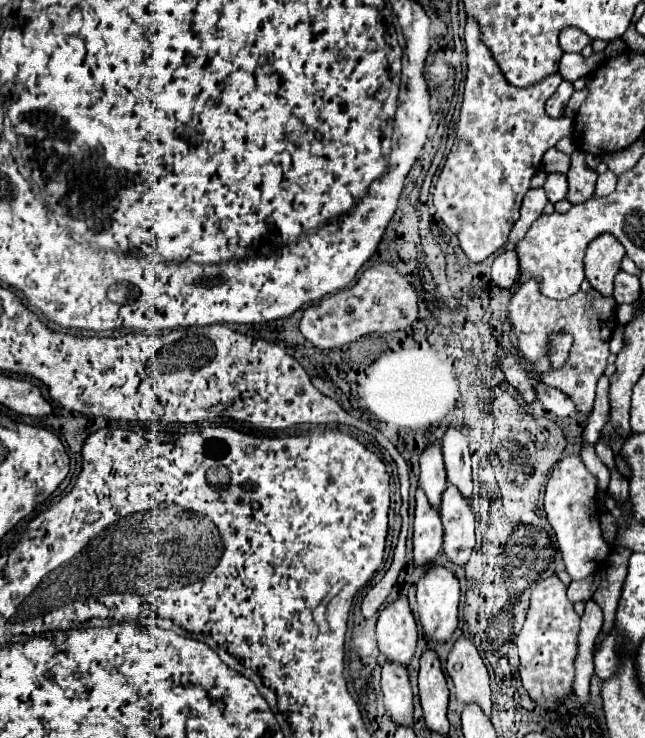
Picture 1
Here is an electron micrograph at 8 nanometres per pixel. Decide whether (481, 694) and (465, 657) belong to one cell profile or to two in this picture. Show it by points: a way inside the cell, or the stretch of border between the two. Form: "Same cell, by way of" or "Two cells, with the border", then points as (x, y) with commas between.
Same cell, by way of (466, 678)

